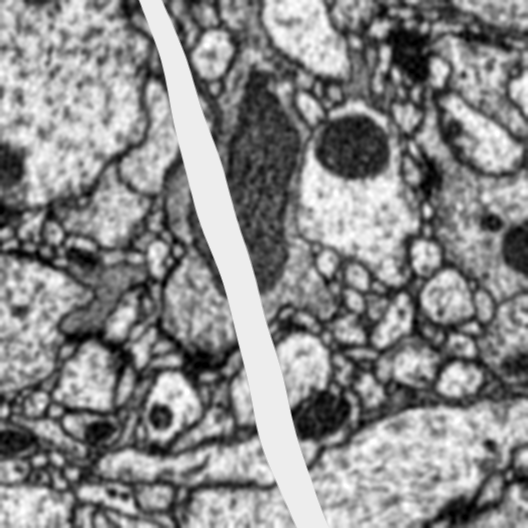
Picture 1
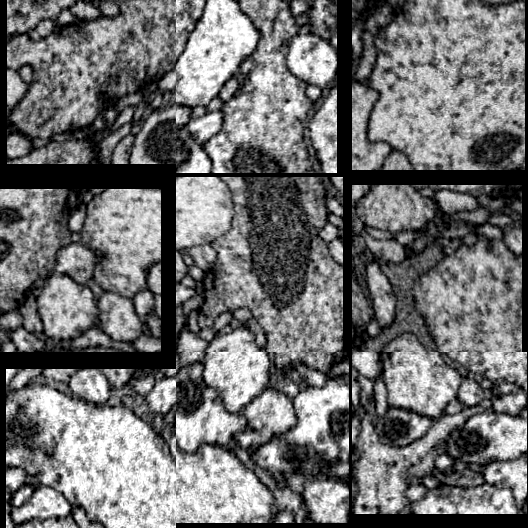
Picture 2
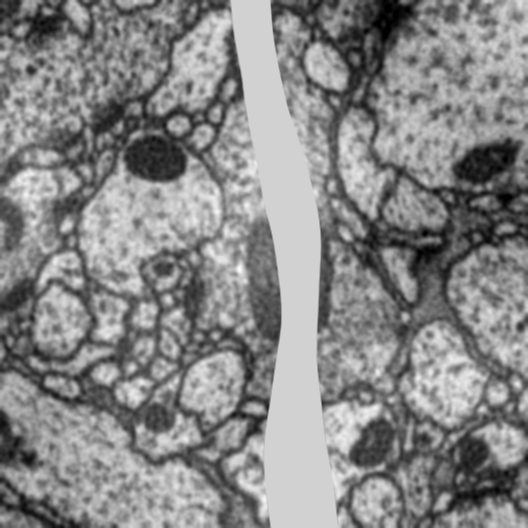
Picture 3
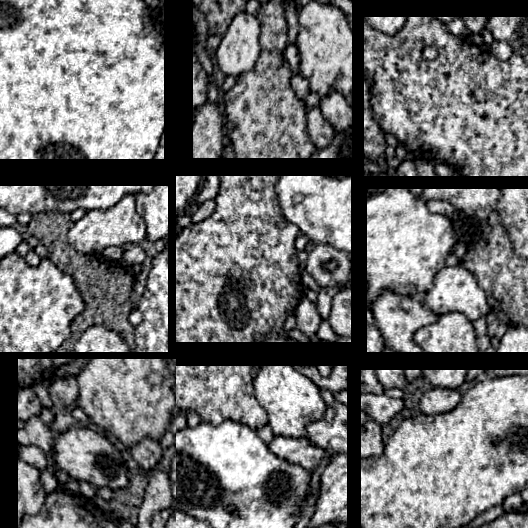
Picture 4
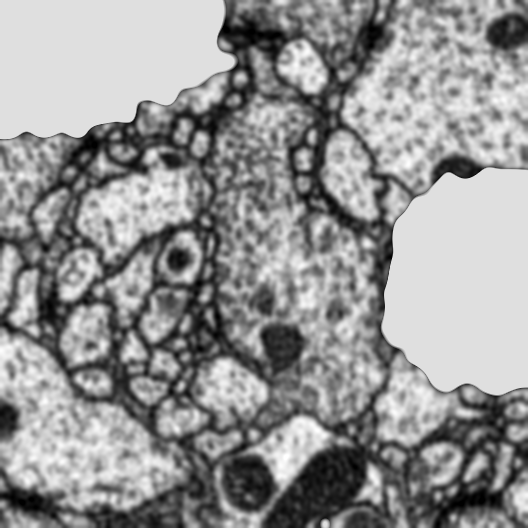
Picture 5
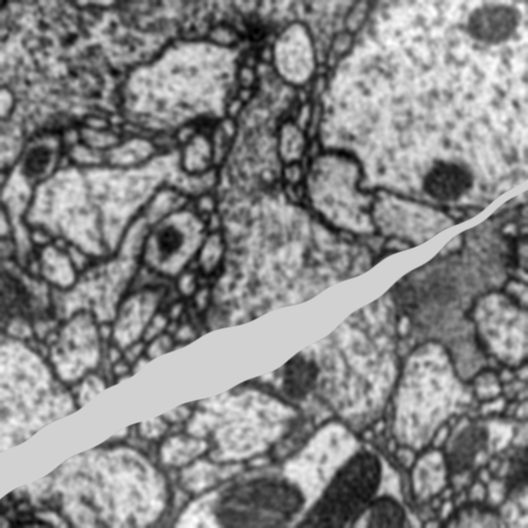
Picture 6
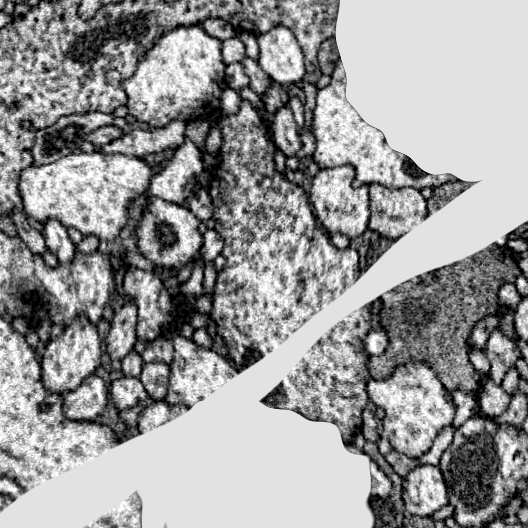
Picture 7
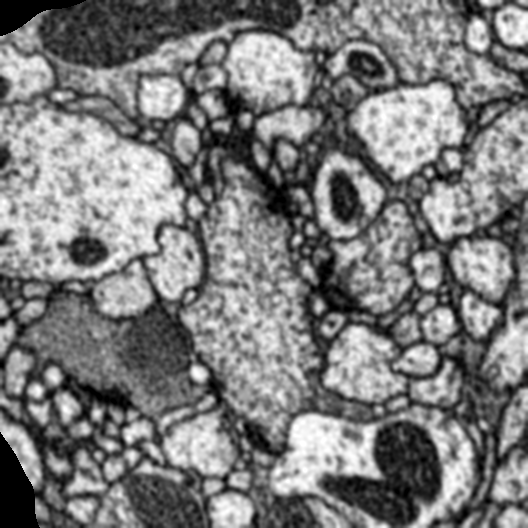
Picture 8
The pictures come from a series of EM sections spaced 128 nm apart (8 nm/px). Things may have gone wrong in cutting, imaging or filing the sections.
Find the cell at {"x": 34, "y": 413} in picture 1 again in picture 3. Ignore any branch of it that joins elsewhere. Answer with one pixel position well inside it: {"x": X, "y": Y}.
{"x": 498, "y": 395}

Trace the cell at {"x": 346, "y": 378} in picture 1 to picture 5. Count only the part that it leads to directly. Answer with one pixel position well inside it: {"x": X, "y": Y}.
{"x": 177, "y": 342}

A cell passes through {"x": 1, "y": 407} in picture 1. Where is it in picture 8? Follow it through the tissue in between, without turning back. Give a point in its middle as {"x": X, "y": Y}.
{"x": 82, "y": 511}

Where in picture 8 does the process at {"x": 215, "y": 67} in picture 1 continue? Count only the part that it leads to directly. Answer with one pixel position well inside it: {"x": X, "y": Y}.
{"x": 162, "y": 97}

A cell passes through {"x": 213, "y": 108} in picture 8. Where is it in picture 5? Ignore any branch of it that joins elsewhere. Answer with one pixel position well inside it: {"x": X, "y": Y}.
{"x": 240, "y": 78}

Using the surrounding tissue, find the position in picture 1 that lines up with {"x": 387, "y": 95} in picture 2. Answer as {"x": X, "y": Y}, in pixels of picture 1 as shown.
{"x": 133, "y": 105}

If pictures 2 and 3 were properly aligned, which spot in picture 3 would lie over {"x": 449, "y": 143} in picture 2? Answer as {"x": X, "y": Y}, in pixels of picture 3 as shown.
{"x": 460, "y": 150}

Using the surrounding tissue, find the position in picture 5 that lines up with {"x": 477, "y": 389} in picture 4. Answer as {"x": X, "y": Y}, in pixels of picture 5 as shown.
{"x": 52, "y": 360}

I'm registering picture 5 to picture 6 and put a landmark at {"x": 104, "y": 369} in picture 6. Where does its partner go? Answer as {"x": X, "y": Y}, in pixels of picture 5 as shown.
{"x": 113, "y": 367}

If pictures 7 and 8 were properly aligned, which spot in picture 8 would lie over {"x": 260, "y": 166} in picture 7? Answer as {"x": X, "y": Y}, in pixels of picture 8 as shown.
{"x": 230, "y": 191}

